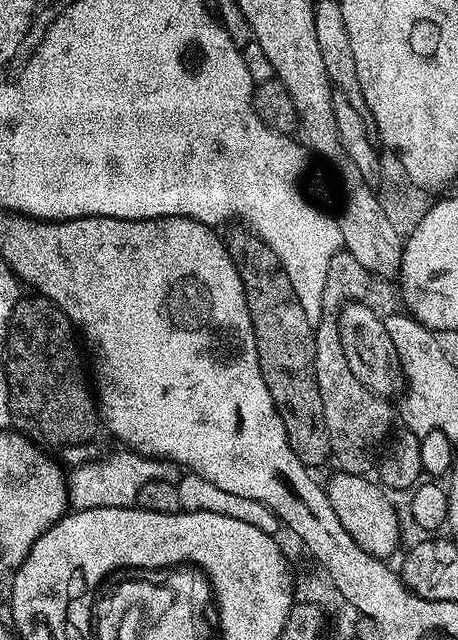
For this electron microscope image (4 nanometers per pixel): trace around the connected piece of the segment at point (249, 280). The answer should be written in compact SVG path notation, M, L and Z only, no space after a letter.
M237 228L227 238L229 255L239 272L239 280L243 280L243 288L247 296L247 312L251 312L251 324L255 328L255 344L259 352L259 368L263 372L263 386L271 392L273 407L279 412L279 420L283 420L283 428L287 432L287 440L299 456L304 466L316 468L330 461L329 437L323 424L323 400L319 397L319 384L315 380L315 340L313 339L314 323L307 320L307 312L303 312L303 304L299 304L299 296L295 296L295 288L291 288L291 280L287 280L287 272L279 264L275 252L267 248L257 235L245 228Z

